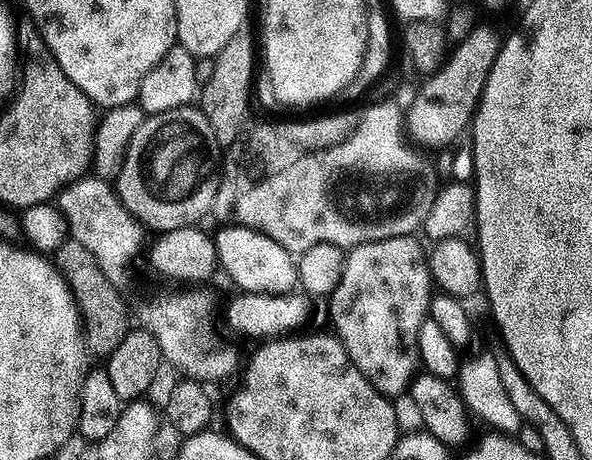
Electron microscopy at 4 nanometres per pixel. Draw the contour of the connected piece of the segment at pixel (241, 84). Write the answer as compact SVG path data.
M244 30L233 34L229 42L213 58L213 78L201 86L197 96L198 107L205 114L209 126L213 126L213 134L221 146L228 146L237 139L244 125L248 123L247 111L253 108L253 77L256 75L255 56L257 60L257 44L251 41L250 31Z

